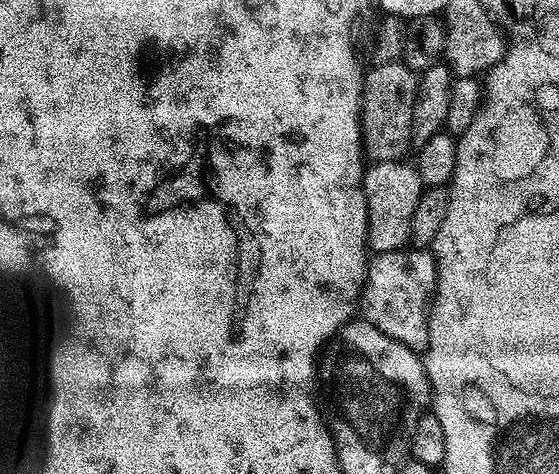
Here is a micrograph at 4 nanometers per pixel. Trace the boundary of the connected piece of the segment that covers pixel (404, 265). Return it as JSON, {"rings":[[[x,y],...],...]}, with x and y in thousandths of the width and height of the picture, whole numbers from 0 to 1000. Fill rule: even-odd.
{"rings":[[[758,521],[707,525],[696,534],[671,536],[660,549],[640,652],[649,675],[698,707],[698,715],[757,741],[766,732],[766,654],[778,614],[778,540]]]}

